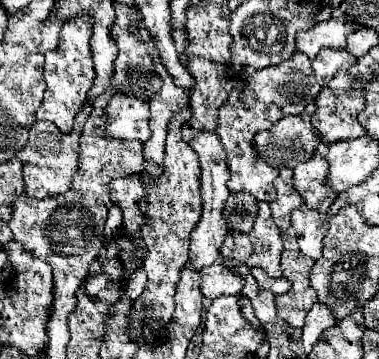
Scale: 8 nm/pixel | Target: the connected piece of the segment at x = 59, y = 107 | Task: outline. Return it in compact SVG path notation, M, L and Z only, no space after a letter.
M79 16L79 18L67 20L61 30L59 46L53 52L45 54L43 80L45 80L47 88L45 88L43 104L37 110L37 120L53 122L63 134L69 134L73 130L73 120L75 120L77 112L85 106L87 92L93 86L95 68L93 68L91 48L89 48L91 28L93 28L93 20L89 20L89 16Z

